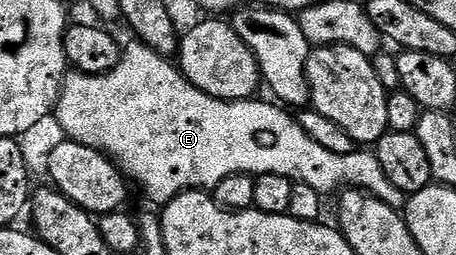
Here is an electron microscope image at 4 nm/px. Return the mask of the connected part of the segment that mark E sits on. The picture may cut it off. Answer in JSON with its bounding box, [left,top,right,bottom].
[53,41,409,212]

